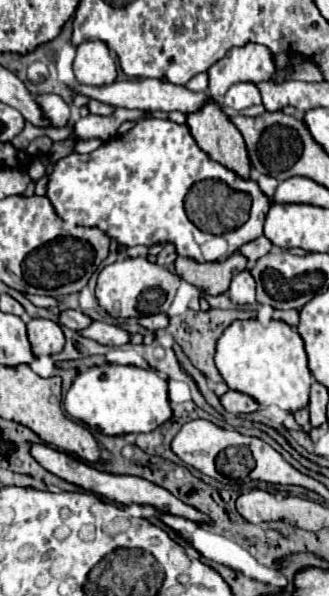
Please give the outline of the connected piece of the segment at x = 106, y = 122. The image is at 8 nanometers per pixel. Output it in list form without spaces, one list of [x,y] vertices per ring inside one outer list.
[[[116,109],[108,117],[86,115],[74,123],[74,133],[76,133],[78,141],[86,141],[86,139],[108,141],[118,133],[118,127],[124,121],[140,121],[140,119],[148,119],[148,117],[150,117],[150,113],[142,113],[140,109]]]

